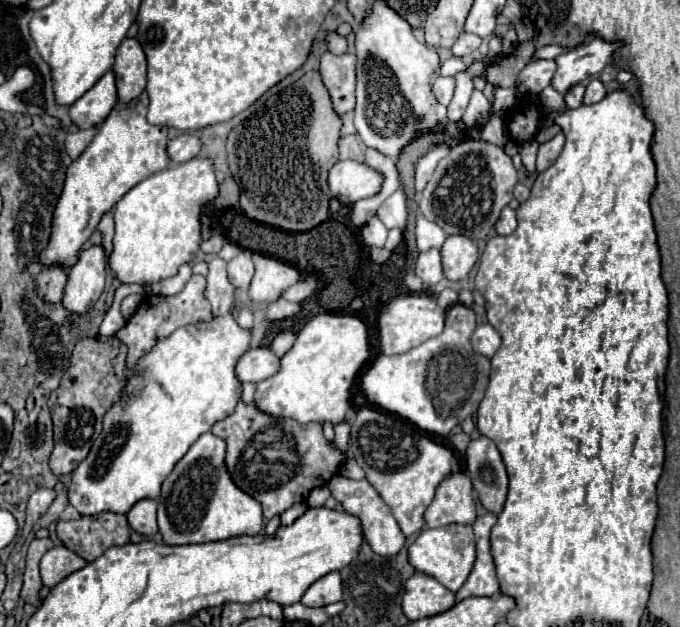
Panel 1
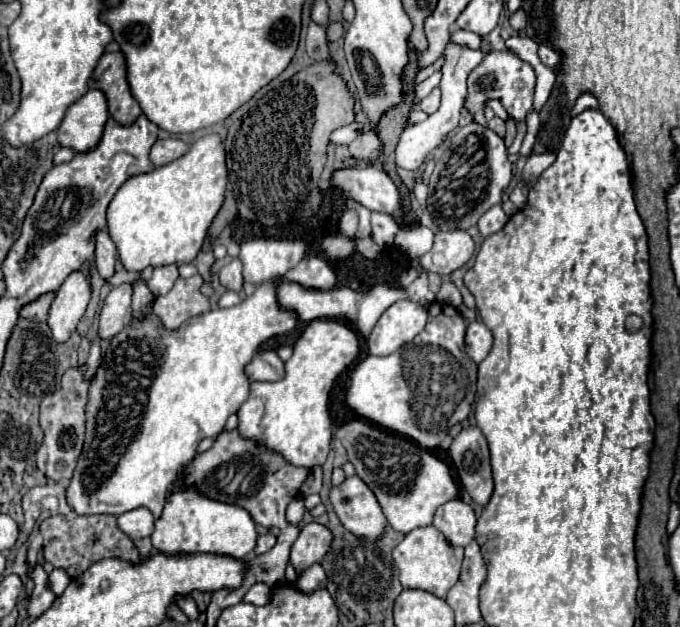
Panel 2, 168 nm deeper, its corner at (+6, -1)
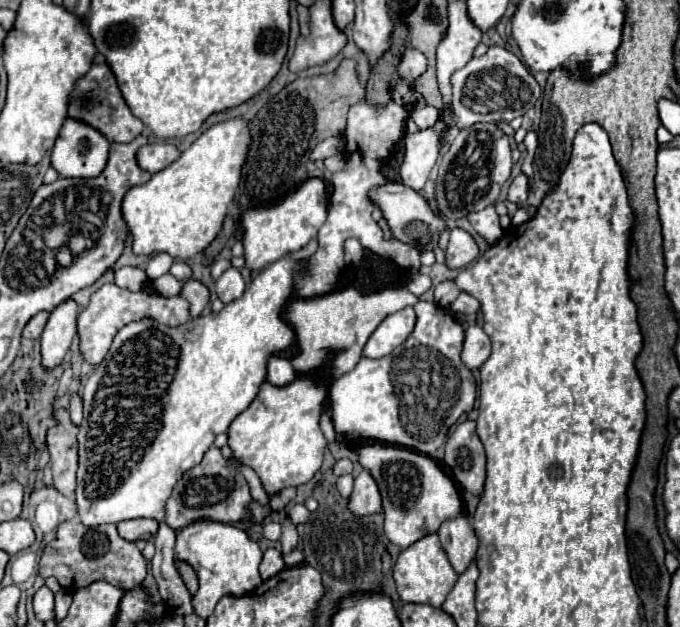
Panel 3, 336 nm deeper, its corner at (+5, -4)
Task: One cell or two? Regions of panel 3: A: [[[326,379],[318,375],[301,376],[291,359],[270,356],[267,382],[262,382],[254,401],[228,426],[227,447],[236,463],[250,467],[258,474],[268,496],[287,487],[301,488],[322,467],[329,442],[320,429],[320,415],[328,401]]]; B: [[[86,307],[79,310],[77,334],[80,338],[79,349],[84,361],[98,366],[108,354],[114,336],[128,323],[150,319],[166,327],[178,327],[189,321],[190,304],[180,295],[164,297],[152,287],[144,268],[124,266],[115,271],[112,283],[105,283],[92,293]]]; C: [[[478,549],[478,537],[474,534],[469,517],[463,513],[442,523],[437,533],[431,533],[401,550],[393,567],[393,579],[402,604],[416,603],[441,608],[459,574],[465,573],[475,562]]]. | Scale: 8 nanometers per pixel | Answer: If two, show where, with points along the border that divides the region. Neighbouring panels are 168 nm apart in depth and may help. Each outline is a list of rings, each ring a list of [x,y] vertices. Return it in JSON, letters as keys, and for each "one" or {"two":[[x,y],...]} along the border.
{"A":{"two":[[299,375],[281,386],[267,382]]},"B":{"two":[[148,279],[138,290],[130,290],[113,282]]},"C":{"two":[[437,533],[439,544],[449,564],[458,574]]}}

